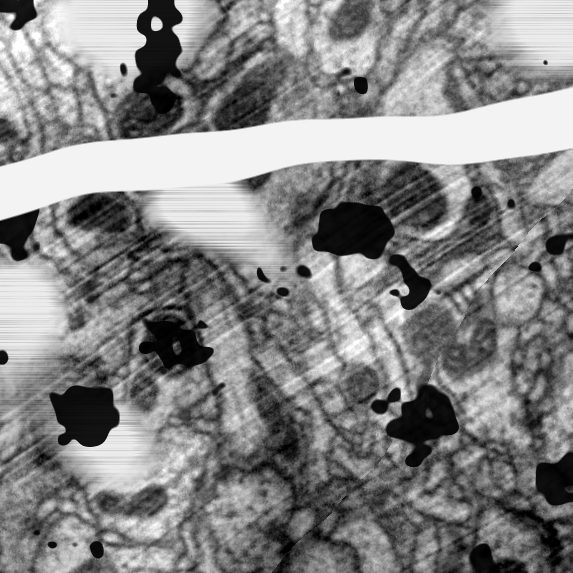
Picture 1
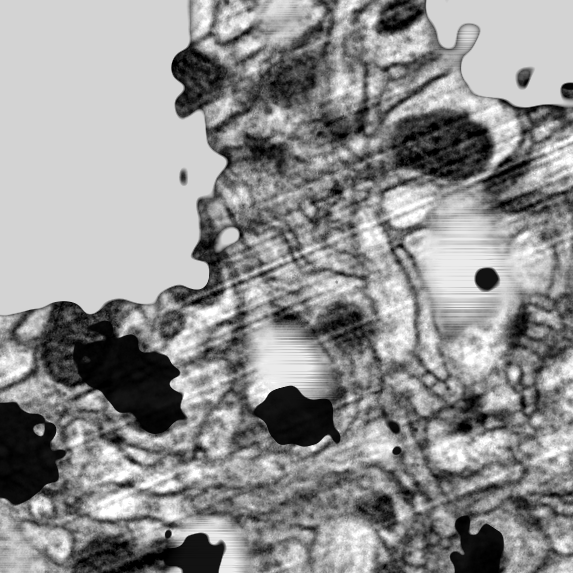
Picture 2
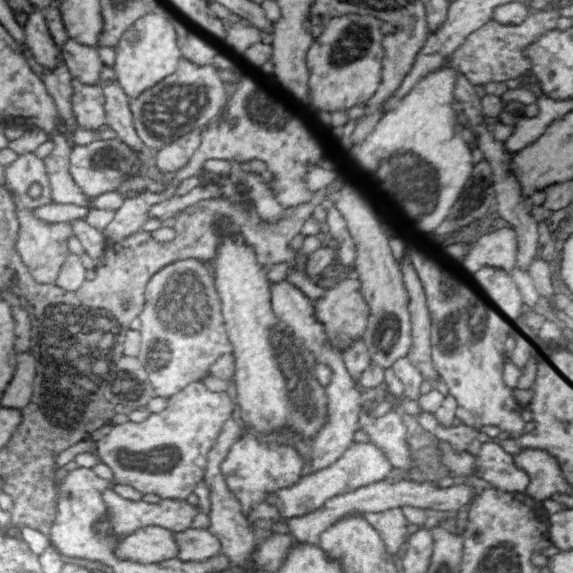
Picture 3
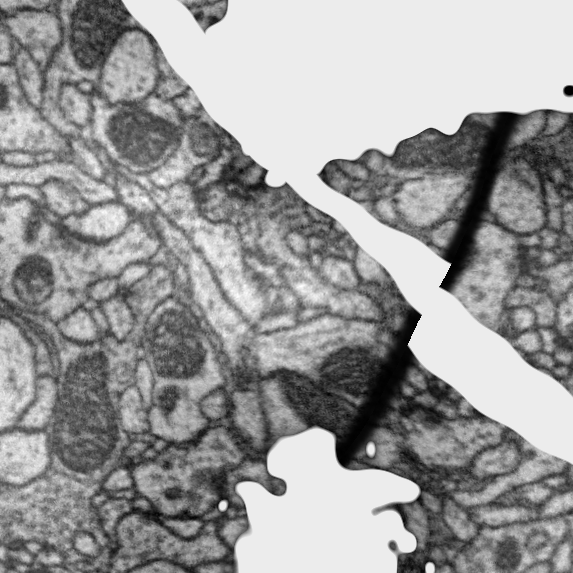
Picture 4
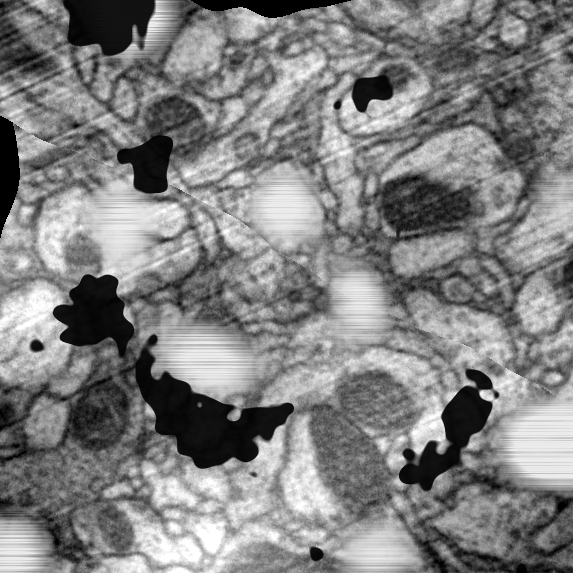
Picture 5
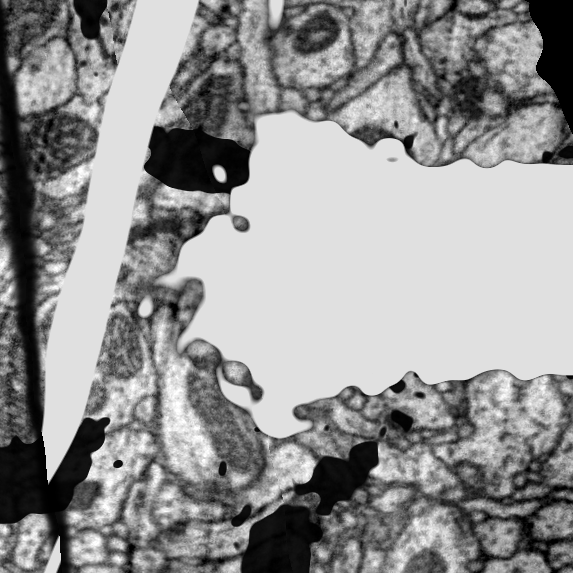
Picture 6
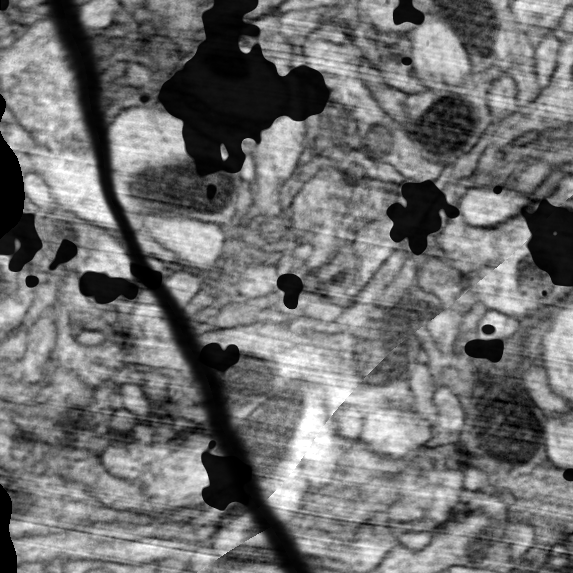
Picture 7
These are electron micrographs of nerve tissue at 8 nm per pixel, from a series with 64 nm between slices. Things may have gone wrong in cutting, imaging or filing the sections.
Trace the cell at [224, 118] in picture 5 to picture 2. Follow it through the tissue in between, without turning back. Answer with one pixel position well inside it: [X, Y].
[253, 41]

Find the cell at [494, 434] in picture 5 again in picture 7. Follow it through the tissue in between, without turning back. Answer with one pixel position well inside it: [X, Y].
[185, 397]

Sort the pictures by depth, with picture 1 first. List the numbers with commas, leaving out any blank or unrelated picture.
1, 3, 6, 2, 4, 7, 5

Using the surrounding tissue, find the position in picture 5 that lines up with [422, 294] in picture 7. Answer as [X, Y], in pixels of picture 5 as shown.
[214, 309]

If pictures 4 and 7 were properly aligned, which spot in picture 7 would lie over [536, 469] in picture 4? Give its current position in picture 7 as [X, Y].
[85, 507]

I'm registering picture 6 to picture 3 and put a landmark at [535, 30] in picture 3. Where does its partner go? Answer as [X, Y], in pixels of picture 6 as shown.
[497, 24]

